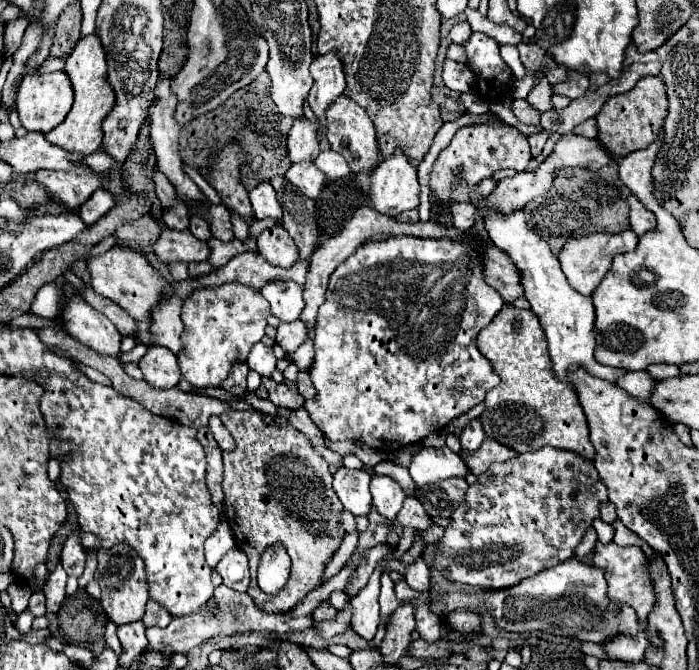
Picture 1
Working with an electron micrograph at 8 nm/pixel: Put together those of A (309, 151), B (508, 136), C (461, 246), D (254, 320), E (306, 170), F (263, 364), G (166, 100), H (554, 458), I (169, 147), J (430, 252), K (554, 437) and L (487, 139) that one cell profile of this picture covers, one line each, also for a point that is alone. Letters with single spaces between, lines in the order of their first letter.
A
B L
C J
D
E
F
G I
H
K

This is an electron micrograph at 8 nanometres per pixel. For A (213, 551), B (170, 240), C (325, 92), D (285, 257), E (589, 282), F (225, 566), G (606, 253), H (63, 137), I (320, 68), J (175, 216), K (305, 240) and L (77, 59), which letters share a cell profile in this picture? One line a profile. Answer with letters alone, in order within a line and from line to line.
A
B
C I
D
E G
F
H L
J
K

